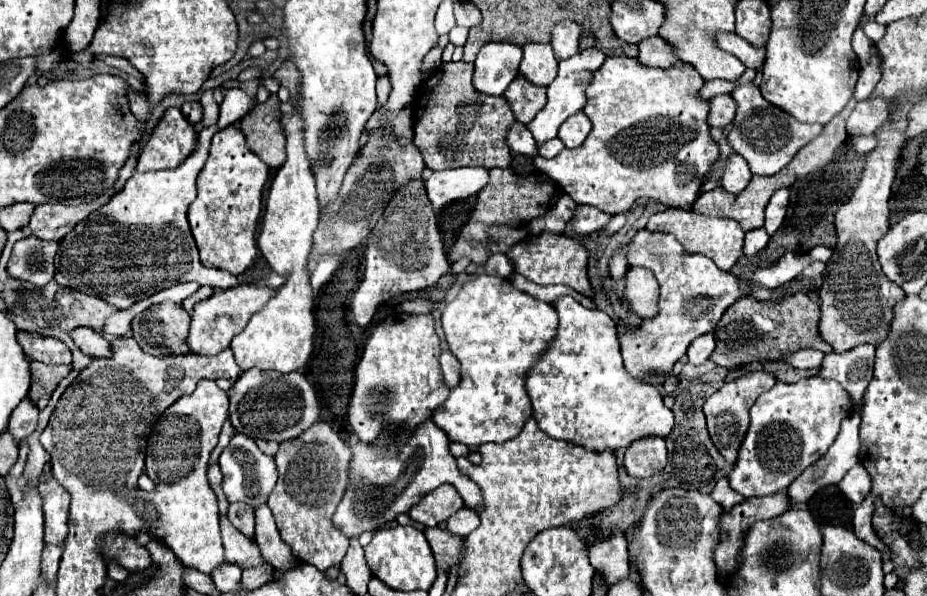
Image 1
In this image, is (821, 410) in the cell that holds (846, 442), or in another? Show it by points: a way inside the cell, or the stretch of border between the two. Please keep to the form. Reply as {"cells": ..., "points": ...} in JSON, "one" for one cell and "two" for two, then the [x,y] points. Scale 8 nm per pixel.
{"cells":"two","points":[[786,492],[787,487],[809,465],[813,465],[813,463],[821,459],[829,450],[829,447],[835,443],[841,430],[842,422],[855,411]]}

